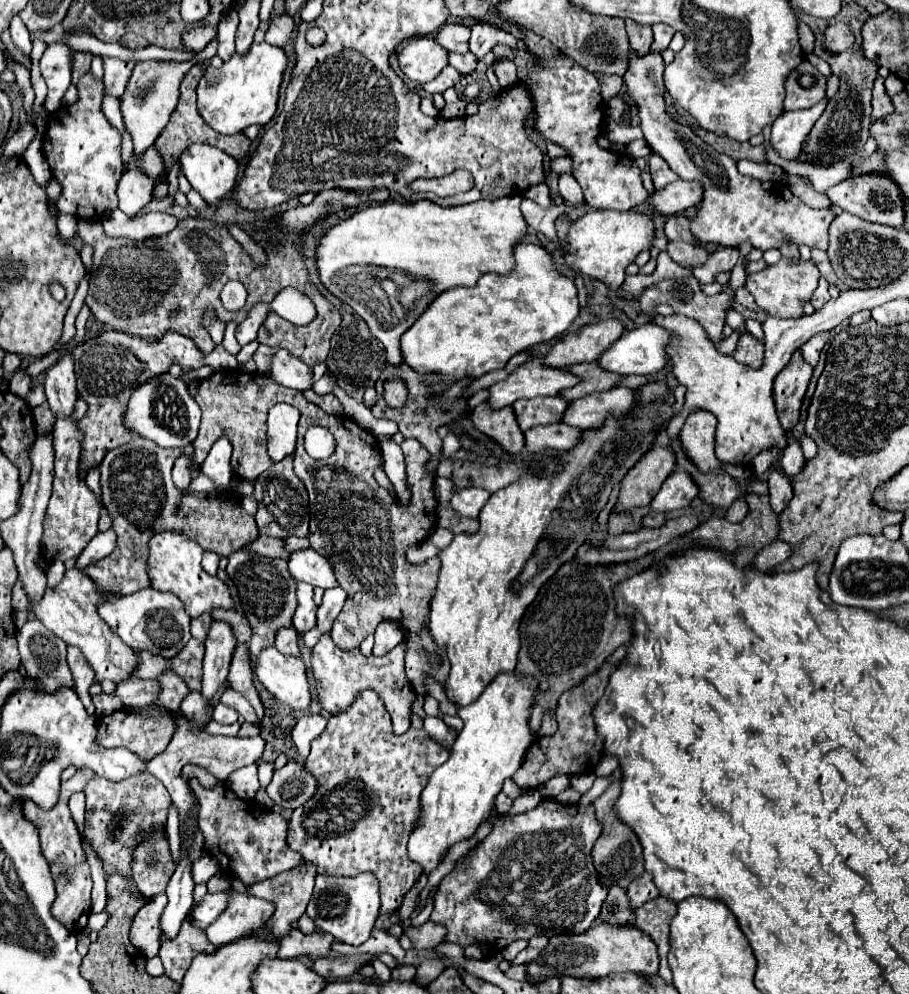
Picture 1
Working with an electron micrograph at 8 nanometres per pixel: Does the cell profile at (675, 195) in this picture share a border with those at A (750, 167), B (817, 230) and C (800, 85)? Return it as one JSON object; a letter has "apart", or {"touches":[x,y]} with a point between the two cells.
{"A":"apart","B":{"touches":[699,184]},"C":"apart"}

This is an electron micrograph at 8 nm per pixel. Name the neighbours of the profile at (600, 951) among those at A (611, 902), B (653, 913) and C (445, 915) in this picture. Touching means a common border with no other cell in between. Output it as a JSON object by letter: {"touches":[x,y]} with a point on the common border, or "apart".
{"A":{"touches":[615,925]},"B":{"touches":[647,933]},"C":{"touches":[575,933]}}

